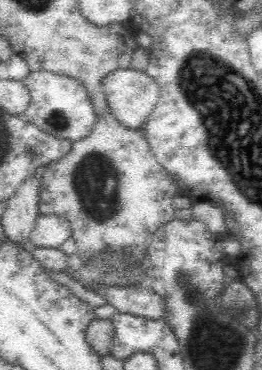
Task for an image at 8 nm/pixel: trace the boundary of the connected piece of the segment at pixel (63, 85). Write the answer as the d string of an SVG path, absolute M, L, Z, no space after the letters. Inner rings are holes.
M39 70L31 71L23 83L31 94L31 103L25 112L28 122L34 123L40 130L48 134L72 142L86 138L91 134L92 127L97 121L96 113L88 93L78 81Z

